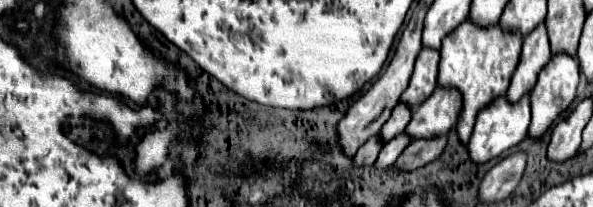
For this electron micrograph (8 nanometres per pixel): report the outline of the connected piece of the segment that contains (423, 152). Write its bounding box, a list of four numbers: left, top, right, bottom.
[394,137,446,171]

